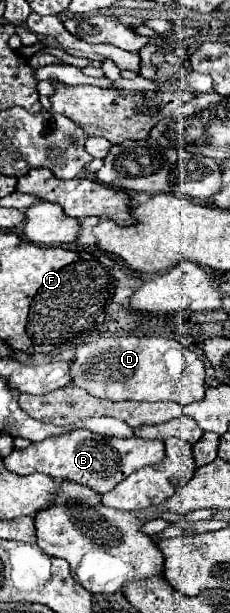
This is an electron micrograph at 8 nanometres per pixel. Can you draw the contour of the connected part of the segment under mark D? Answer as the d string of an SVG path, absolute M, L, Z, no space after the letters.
M126 336L126 338L98 338L96 342L78 346L74 362L70 366L72 384L86 392L120 400L148 400L164 402L172 400L180 406L202 400L204 396L204 362L192 350L184 348L176 340L160 336Z

